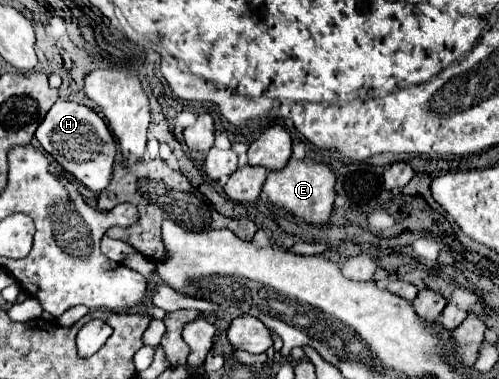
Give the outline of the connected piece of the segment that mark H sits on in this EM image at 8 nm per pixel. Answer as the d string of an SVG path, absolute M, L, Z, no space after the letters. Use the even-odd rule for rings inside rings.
M56 101L44 121L38 125L34 137L40 141L44 151L48 151L66 171L70 171L94 193L100 193L110 183L114 171L116 143L106 123L90 107L70 101Z

